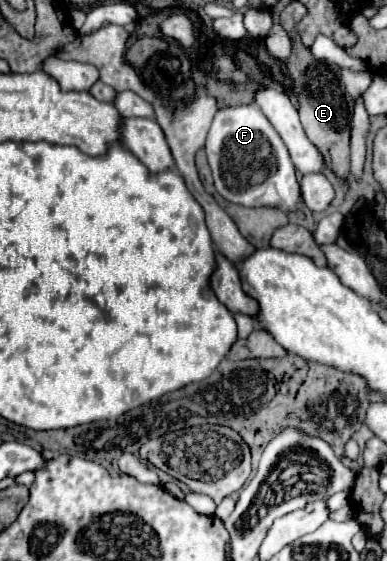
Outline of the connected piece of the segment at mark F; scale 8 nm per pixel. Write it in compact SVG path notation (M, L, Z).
M255 103L219 109L211 123L205 149L213 171L215 189L227 201L239 203L243 207L279 207L287 213L295 209L299 217L305 217L305 211L297 207L301 185L297 181L287 147Z

